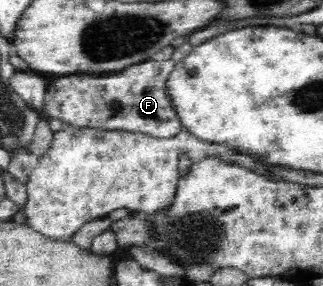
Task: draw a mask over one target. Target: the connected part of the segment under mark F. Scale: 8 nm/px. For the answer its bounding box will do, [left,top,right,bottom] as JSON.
[43,58,183,137]

